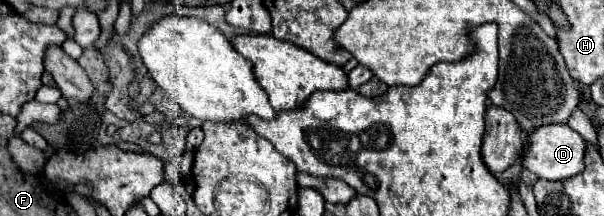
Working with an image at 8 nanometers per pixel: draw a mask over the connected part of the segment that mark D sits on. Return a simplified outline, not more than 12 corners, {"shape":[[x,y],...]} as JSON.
{"shape":[[568,124],[534,128],[522,168],[564,180],[584,170],[584,138]]}

